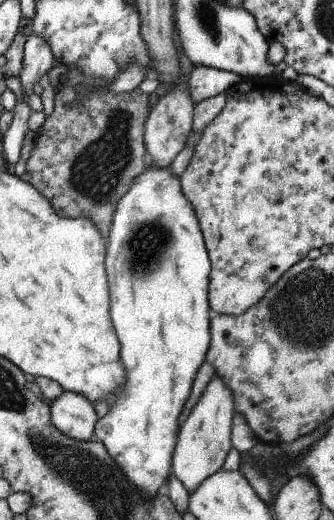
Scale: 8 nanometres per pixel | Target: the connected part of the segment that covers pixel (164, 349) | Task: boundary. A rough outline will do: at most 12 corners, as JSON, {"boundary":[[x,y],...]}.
{"boundary":[[170,166],[108,238],[126,388],[95,424],[146,500],[211,341],[211,262]]}

